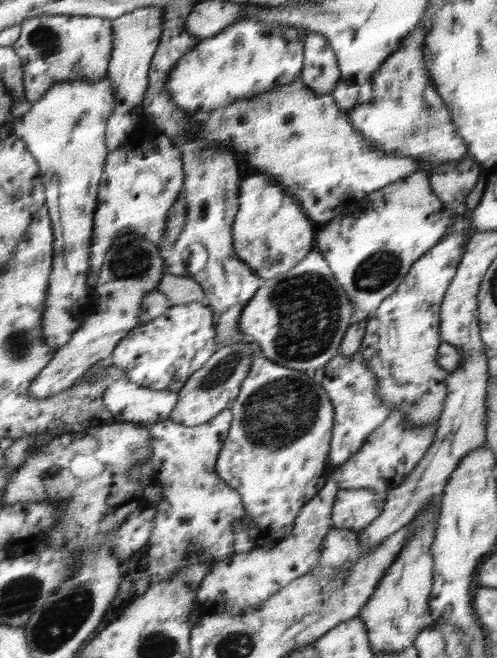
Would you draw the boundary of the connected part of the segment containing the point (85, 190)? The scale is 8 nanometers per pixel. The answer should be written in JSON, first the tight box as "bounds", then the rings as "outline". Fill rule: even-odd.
{"bounds":[13,77,117,349],"outline":[[[108,77],[90,82],[90,80],[62,80],[54,84],[46,96],[33,103],[28,113],[15,120],[13,134],[24,139],[39,159],[47,186],[47,205],[50,206],[52,223],[55,226],[55,268],[51,274],[51,285],[48,293],[45,312],[45,341],[54,348],[62,349],[75,334],[79,332],[91,309],[92,288],[92,233],[95,228],[95,210],[98,208],[99,182],[106,172],[107,154],[106,128],[109,117],[116,108],[117,90],[112,87]]]}

